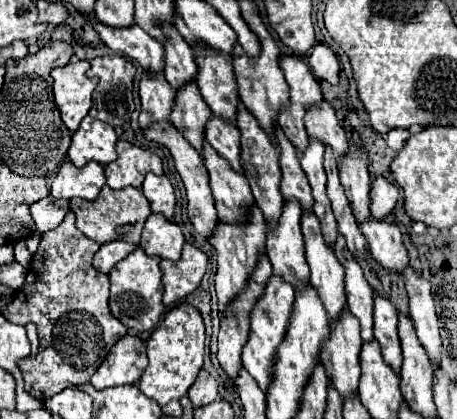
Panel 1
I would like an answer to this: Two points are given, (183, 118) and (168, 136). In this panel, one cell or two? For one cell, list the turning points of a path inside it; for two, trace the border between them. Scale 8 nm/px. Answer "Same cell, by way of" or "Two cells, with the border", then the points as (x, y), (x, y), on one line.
Two cells, with the border (172, 123), (187, 139), (187, 142), (202, 155)

